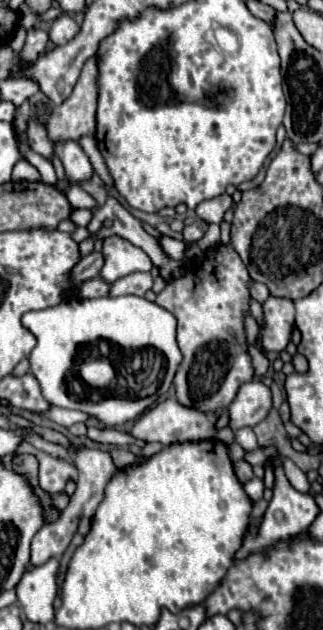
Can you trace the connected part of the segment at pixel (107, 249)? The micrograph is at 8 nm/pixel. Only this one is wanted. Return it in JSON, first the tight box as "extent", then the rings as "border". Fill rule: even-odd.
{"extent":[101,236,153,282],"border":[[[119,236],[105,238],[103,254],[105,254],[105,266],[101,270],[101,276],[107,282],[115,282],[135,270],[151,270],[153,268],[151,258],[141,248],[127,244],[127,240],[123,240]]]}

